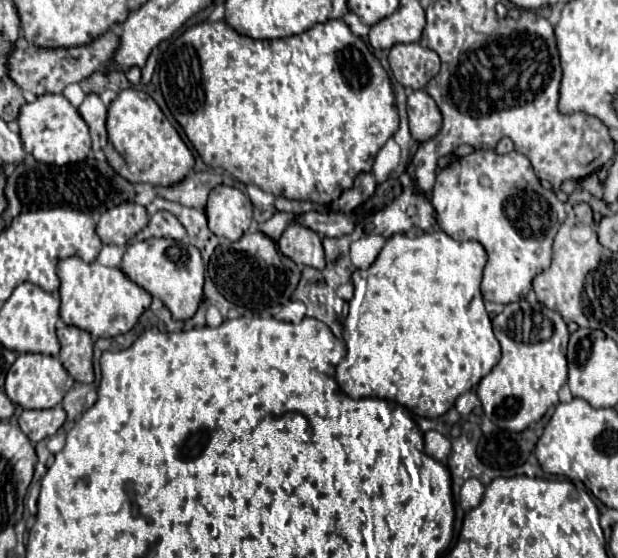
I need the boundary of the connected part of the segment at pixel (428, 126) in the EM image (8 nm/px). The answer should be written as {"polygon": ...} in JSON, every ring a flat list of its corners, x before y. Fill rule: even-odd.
{"polygon":[[409,91,407,111,411,137,415,141,429,141,441,129,441,111,425,91]]}

